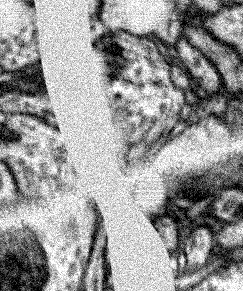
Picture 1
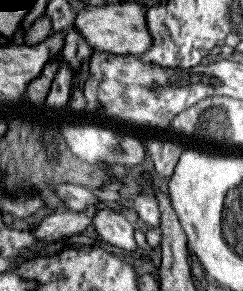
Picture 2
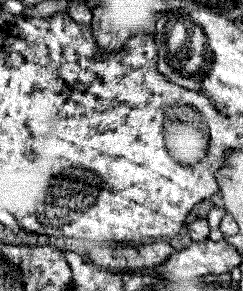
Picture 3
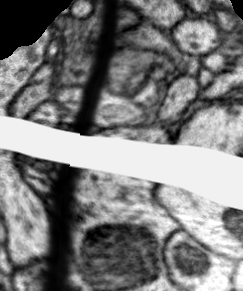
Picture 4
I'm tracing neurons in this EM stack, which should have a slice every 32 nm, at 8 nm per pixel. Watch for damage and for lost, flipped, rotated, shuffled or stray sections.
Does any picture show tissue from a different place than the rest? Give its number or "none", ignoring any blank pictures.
3

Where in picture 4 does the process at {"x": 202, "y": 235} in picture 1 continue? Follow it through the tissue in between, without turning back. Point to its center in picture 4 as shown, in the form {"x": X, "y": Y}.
{"x": 197, "y": 35}

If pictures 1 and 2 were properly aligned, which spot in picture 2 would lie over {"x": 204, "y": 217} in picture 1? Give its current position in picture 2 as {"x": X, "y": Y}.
{"x": 95, "y": 201}

